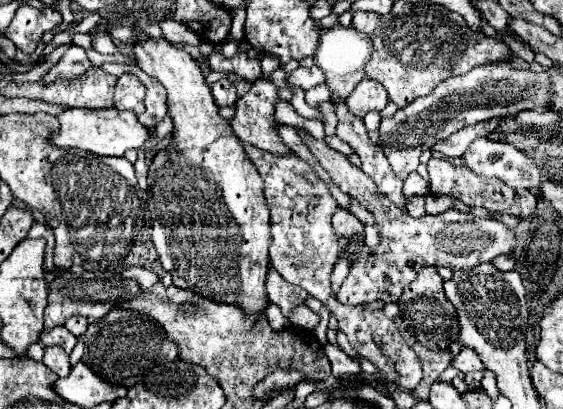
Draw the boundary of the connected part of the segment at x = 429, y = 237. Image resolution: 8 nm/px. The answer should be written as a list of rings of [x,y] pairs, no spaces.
[[[298,129],[302,141],[318,159],[322,169],[330,175],[330,179],[344,191],[348,197],[356,199],[364,209],[368,209],[374,217],[378,227],[380,245],[378,247],[362,247],[358,257],[354,259],[348,277],[344,279],[338,297],[346,305],[358,303],[396,303],[402,295],[402,289],[412,283],[422,267],[448,267],[456,269],[474,269],[480,263],[490,263],[500,255],[510,255],[516,251],[516,237],[514,231],[508,229],[504,223],[490,219],[490,217],[474,217],[470,213],[462,213],[456,209],[438,213],[438,215],[424,215],[424,217],[410,217],[404,209],[398,209],[392,201],[378,193],[374,181],[364,175],[362,169],[350,165],[350,161],[330,149],[324,141],[314,139],[308,131]]]

